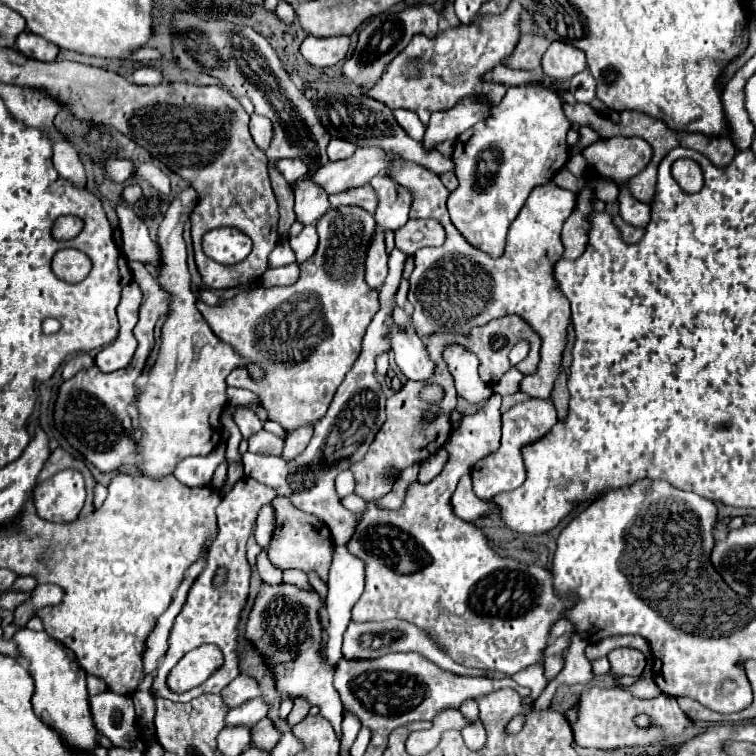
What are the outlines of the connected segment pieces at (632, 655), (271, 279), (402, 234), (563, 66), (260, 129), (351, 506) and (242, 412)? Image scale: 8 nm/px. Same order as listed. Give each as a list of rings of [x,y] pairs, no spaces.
[[[620,647],[610,651],[608,661],[612,665],[610,669],[612,675],[640,675],[646,665],[646,657],[638,649],[630,647]]]
[[[290,263],[278,269],[268,269],[262,277],[260,277],[260,285],[262,287],[274,287],[274,285],[292,285],[298,279],[298,265]]]
[[[410,219],[404,227],[396,231],[396,249],[400,249],[406,255],[414,255],[414,251],[422,247],[438,247],[442,243],[444,227],[434,219]]]
[[[554,41],[542,57],[544,75],[556,81],[570,79],[572,75],[576,75],[576,71],[584,71],[584,69],[586,69],[584,53],[562,41]]]
[[[252,115],[250,117],[250,133],[256,141],[256,145],[266,151],[268,145],[270,145],[270,139],[272,139],[272,123],[268,123],[266,117],[260,117],[260,115]]]
[[[352,493],[341,499],[341,503],[345,508],[356,514],[362,514],[366,510],[367,505],[367,501],[355,493]]]
[[[236,407],[236,411],[234,411],[234,421],[236,421],[236,425],[240,427],[244,439],[262,429],[262,421],[258,419],[258,415],[256,415],[254,411],[246,409],[246,407]]]

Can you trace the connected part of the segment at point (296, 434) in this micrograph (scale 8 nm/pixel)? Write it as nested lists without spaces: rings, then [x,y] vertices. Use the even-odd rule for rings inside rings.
[[[302,427],[300,431],[288,431],[282,459],[296,459],[296,455],[300,455],[306,449],[310,437],[312,437],[312,427]]]

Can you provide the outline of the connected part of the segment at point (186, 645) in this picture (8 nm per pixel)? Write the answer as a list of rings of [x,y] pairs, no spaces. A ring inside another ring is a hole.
[[[242,477],[240,481],[236,481],[232,491],[224,497],[222,515],[220,515],[220,509],[218,509],[218,527],[220,527],[220,531],[218,531],[216,541],[210,547],[206,569],[200,573],[198,585],[190,587],[188,599],[186,599],[186,603],[184,603],[184,607],[182,607],[180,615],[176,617],[174,627],[170,631],[170,639],[168,639],[170,649],[164,655],[164,661],[156,669],[152,689],[158,695],[162,695],[162,697],[166,697],[170,701],[190,701],[192,697],[202,695],[202,693],[220,693],[232,679],[236,679],[240,675],[238,659],[236,659],[236,637],[238,637],[236,625],[238,625],[240,613],[242,613],[246,597],[248,597],[248,581],[250,581],[250,573],[252,573],[252,567],[250,567],[250,563],[246,559],[246,537],[252,531],[252,523],[256,521],[258,509],[262,505],[270,503],[274,497],[276,497],[276,491],[272,491],[270,487],[264,487],[264,485],[260,485],[260,483],[256,483],[254,479],[248,479],[248,477]],[[218,569],[226,569],[226,579],[224,579],[222,585],[216,587],[214,579],[216,579]],[[204,643],[214,643],[216,647],[220,647],[220,651],[224,655],[224,665],[218,667],[202,685],[198,685],[198,687],[194,687],[194,689],[190,689],[186,693],[170,691],[166,687],[166,677],[168,677],[170,669],[190,649],[196,649],[196,647],[200,647]]]

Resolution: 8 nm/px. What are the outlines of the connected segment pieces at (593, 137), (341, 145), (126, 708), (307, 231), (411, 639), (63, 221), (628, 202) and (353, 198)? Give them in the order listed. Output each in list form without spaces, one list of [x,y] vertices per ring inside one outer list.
[[[582,126],[579,129],[579,132],[581,134],[581,139],[577,145],[573,146],[573,148],[570,148],[570,157],[572,155],[581,153],[584,148],[586,148],[587,146],[591,145],[599,139],[599,135],[588,126]]]
[[[332,139],[328,145],[328,157],[330,161],[338,161],[344,157],[350,157],[356,151],[356,147],[352,143],[346,143],[342,139]]]
[[[112,691],[94,695],[90,697],[90,713],[96,729],[116,747],[132,745],[138,725],[130,695],[118,695]]]
[[[304,227],[298,237],[290,239],[290,247],[296,253],[296,263],[304,263],[308,257],[312,257],[318,247],[316,227]]]
[[[392,619],[392,621],[382,621],[382,623],[350,623],[346,633],[344,633],[344,645],[342,645],[342,653],[348,659],[374,659],[386,653],[394,653],[394,651],[414,651],[420,653],[424,659],[432,661],[434,665],[438,665],[440,669],[448,669],[456,675],[486,675],[486,677],[506,677],[502,673],[484,673],[484,671],[476,671],[476,669],[468,669],[462,667],[458,663],[454,663],[448,655],[444,655],[444,651],[440,651],[440,647],[436,647],[436,643],[424,635],[424,631],[420,631],[418,627],[412,627],[412,623],[404,623],[400,619]]]
[[[68,215],[68,217],[60,217],[56,223],[54,223],[54,229],[52,229],[52,235],[54,239],[58,241],[68,241],[72,237],[76,237],[80,231],[82,231],[82,219],[76,217],[76,215]]]
[[[620,189],[620,211],[624,215],[624,221],[630,223],[632,227],[646,227],[650,219],[650,205],[636,201],[626,189]]]
[[[358,187],[352,191],[344,191],[338,195],[330,195],[328,197],[330,207],[338,209],[342,205],[356,205],[356,207],[364,207],[368,213],[372,213],[376,209],[376,195],[372,195],[372,187]]]

